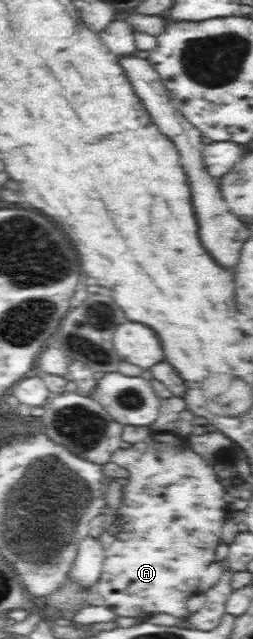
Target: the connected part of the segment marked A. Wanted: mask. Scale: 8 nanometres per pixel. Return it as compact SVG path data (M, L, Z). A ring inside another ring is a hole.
M151 434L151 436L147 436L143 442L139 442L139 444L132 444L131 448L117 448L117 450L113 450L111 452L111 462L113 464L119 464L119 466L123 466L126 468L131 476L127 480L129 480L129 484L125 486L125 504L123 504L123 512L121 514L125 514L125 522L127 522L127 528L125 528L125 532L123 534L119 534L119 536L109 536L107 532L103 532L103 534L97 538L98 542L101 545L104 559L102 566L102 574L101 578L99 578L99 582L97 582L97 592L103 596L105 599L105 606L114 612L116 616L119 617L134 617L135 619L141 618L141 614L143 612L159 613L164 612L167 614L171 614L177 618L187 617L189 612L187 612L187 608L185 608L185 598L189 598L195 590L197 590L197 584L199 584L199 572L201 572L201 568L205 566L205 564L209 564L209 562L213 562L213 550L219 546L219 542L221 540L221 532L223 532L223 523L226 519L225 509L225 500L223 496L225 496L225 488L223 488L223 484L219 482L220 478L215 476L215 470L211 468L211 464L201 456L201 454L197 454L197 452L193 452L191 448L187 448L181 440L180 436L171 436L171 434Z

